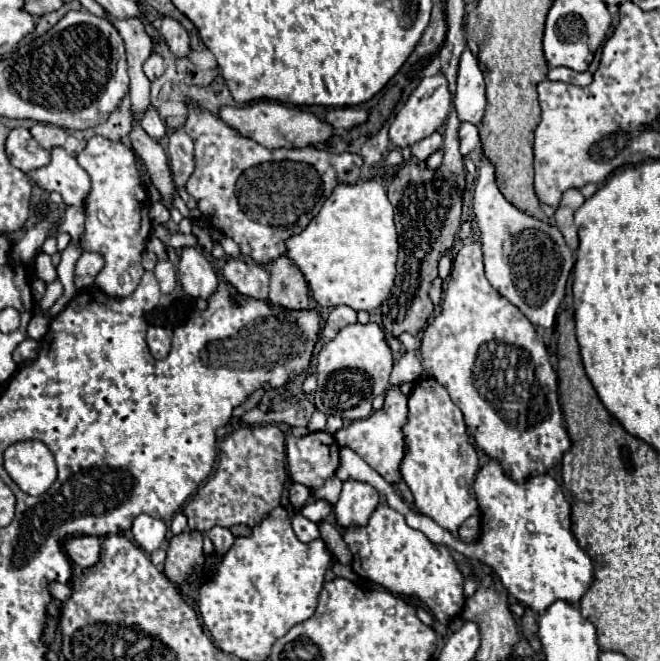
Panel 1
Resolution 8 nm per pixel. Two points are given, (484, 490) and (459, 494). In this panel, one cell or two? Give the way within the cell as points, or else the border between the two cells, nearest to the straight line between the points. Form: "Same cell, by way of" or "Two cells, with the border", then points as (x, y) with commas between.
Two cells, with the border (479, 517), (479, 504), (476, 498), (474, 498), (473, 493), (471, 493), (471, 488), (475, 475), (480, 468)

